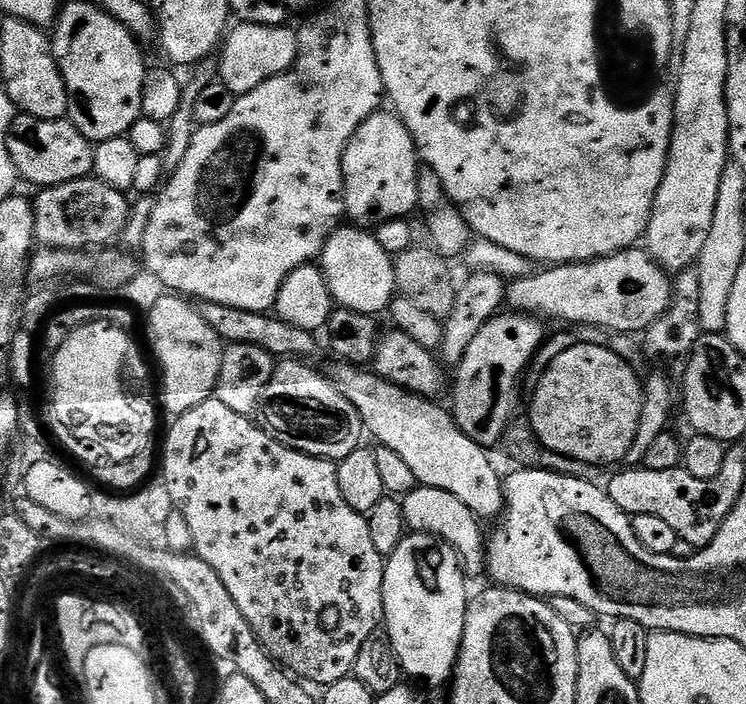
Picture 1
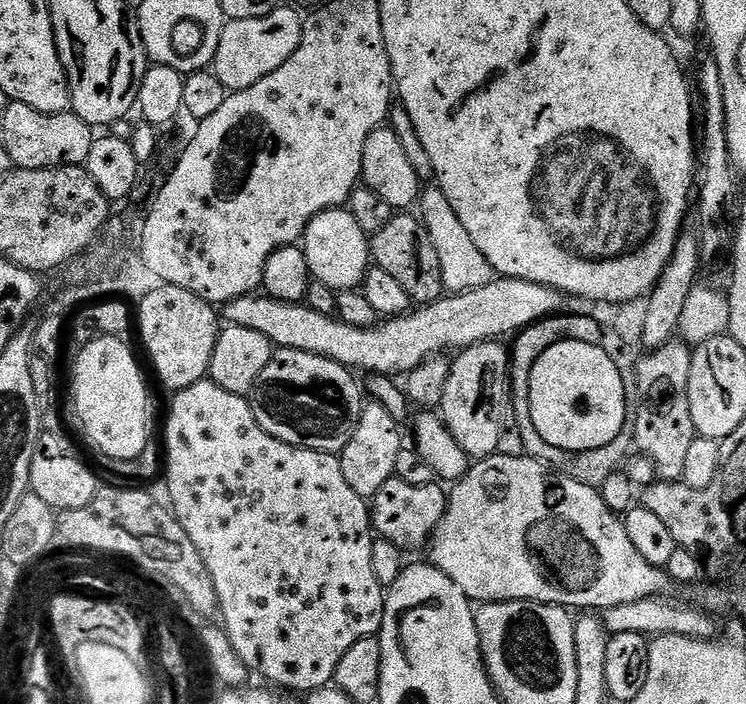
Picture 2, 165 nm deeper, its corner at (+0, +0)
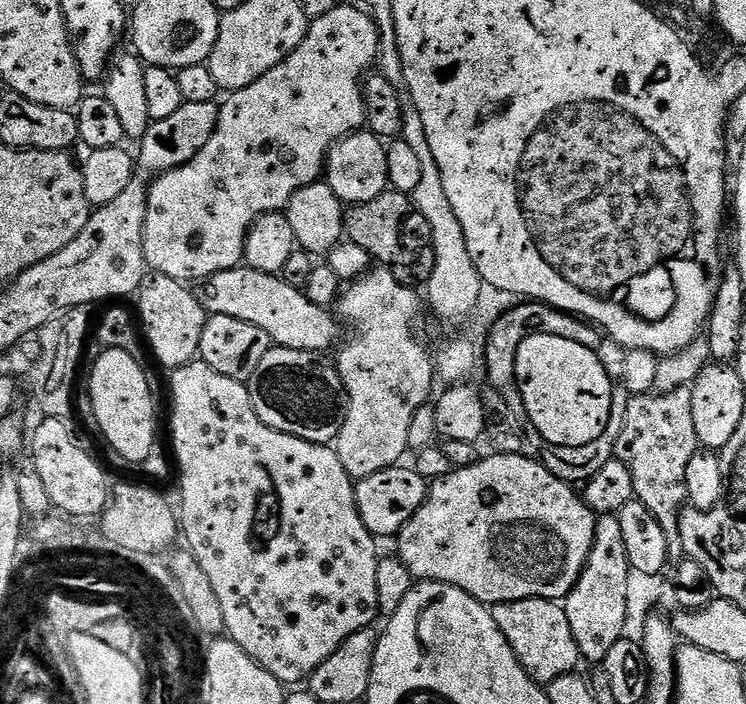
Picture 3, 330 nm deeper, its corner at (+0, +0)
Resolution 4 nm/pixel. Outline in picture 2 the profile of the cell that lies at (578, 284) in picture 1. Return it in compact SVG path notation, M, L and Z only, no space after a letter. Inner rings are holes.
M494 278L489 284L478 290L445 295L443 298L435 300L433 304L426 304L415 310L409 310L402 316L394 316L383 322L377 322L370 328L359 328L353 324L347 324L345 320L326 314L318 314L313 308L307 307L303 303L288 304L285 300L273 300L267 294L239 296L236 300L230 300L223 305L222 316L228 324L246 326L246 330L258 330L258 334L266 334L266 338L270 338L270 342L276 348L293 348L303 352L313 352L343 364L349 370L361 368L364 374L380 373L396 378L399 377L399 372L401 374L412 372L430 356L447 353L449 351L447 348L463 350L469 348L471 344L481 344L483 340L499 341L504 338L500 336L509 335L508 337L511 337L521 328L536 324L547 316L563 313L565 311L564 303L566 303L564 293L559 292L556 288L547 288L546 285L538 282Z

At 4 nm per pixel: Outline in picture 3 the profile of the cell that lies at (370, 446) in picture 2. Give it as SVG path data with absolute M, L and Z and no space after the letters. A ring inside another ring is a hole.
M376 266L365 272L359 280L351 281L335 301L335 315L343 321L346 328L348 323L352 337L339 345L340 353L334 356L336 369L348 395L346 422L335 438L334 447L342 466L346 466L353 481L365 480L370 474L395 468L403 461L400 459L404 452L409 451L410 418L418 414L421 406L429 403L432 380L434 384L434 356L431 351L428 353L427 346L416 337L420 304L422 308L421 293L419 296L416 292L419 291L405 284L390 268Z

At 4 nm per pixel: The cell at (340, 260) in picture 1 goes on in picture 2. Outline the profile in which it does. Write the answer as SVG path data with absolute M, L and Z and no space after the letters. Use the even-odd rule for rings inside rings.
M347 207L331 208L318 214L306 226L302 237L308 268L313 280L326 282L339 294L359 289L370 267L370 236L354 222L354 214Z

